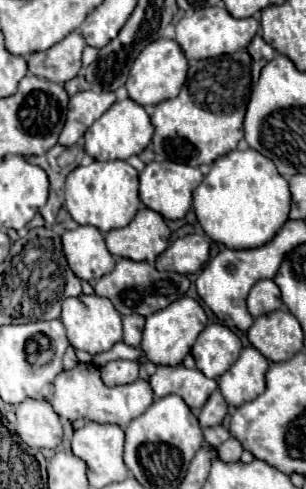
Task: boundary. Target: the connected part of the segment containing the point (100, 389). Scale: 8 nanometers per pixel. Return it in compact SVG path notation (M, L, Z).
M77 364L73 370L63 370L55 380L53 392L53 410L67 420L93 420L101 424L119 424L125 428L133 418L141 416L153 402L153 390L147 380L137 380L123 386L105 386L99 376L99 368L93 364Z

